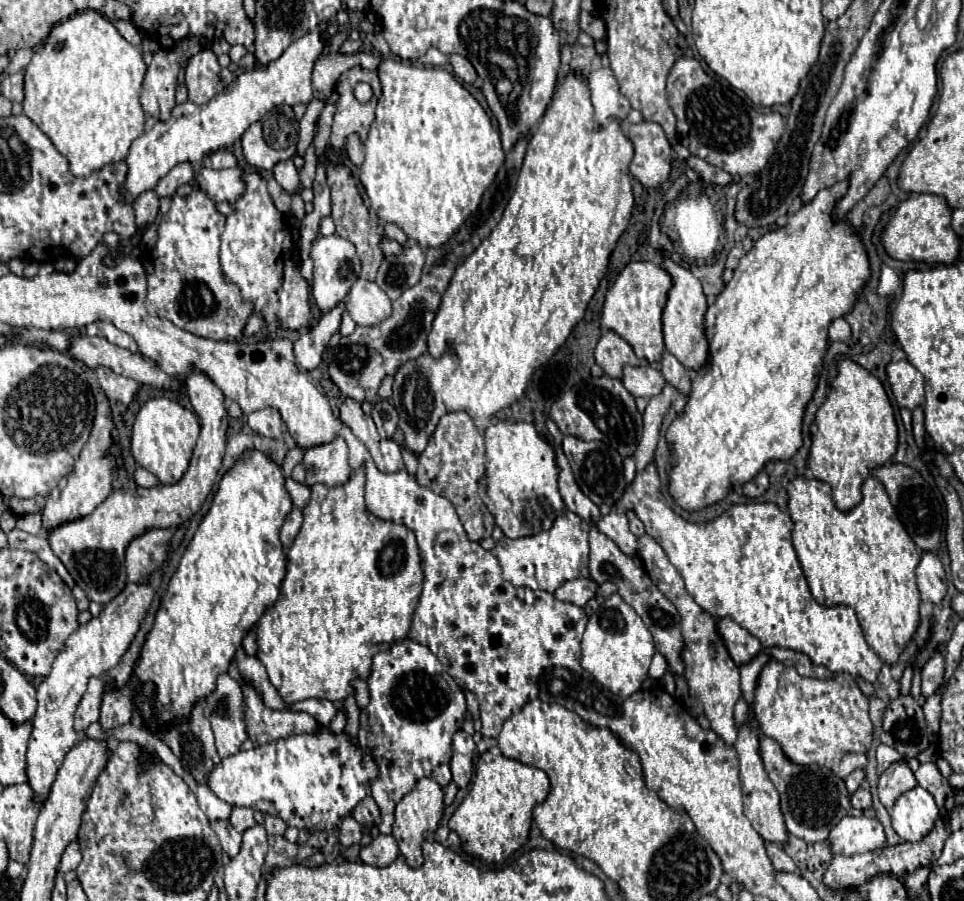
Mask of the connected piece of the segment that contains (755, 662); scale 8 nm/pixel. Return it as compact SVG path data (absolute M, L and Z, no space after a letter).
M756 655L752 661L744 663L740 667L740 687L742 687L742 695L748 703L752 703L752 697L754 697L754 687L756 687L756 679L758 679L758 673L760 669L770 661L770 655Z

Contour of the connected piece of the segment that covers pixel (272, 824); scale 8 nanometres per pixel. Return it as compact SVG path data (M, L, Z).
M272 815L264 817L264 827L268 835L284 835L286 831L286 823L280 817L272 817Z

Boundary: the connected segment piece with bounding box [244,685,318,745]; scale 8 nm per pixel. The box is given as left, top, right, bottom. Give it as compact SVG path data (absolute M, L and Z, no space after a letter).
M244 685L244 717L248 739L258 745L288 737L292 733L314 733L318 729L316 719L308 713L290 709L274 711L264 707L252 685Z

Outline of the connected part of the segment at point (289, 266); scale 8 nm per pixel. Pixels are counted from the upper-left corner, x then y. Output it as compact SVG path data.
M242 169L242 181L246 185L240 199L232 203L234 213L226 217L226 227L220 237L220 267L228 283L238 285L244 301L254 305L254 315L264 323L280 323L280 329L298 331L310 325L312 297L310 285L300 275L292 253L292 235L284 227L282 213L272 205L268 197L266 179L254 169Z

